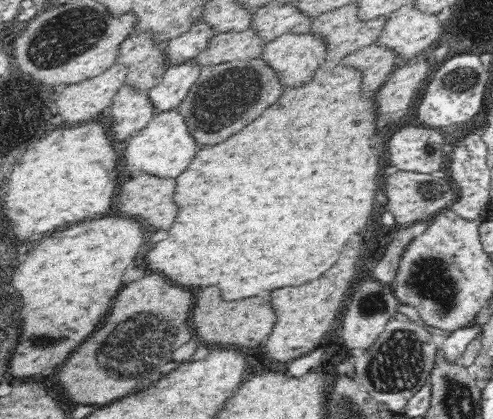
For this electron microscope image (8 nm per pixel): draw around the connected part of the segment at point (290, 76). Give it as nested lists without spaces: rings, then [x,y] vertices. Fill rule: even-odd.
[[[289,31],[270,40],[262,56],[277,69],[285,86],[289,86],[313,76],[327,58],[327,54],[329,54],[329,40],[323,34],[311,31]]]

